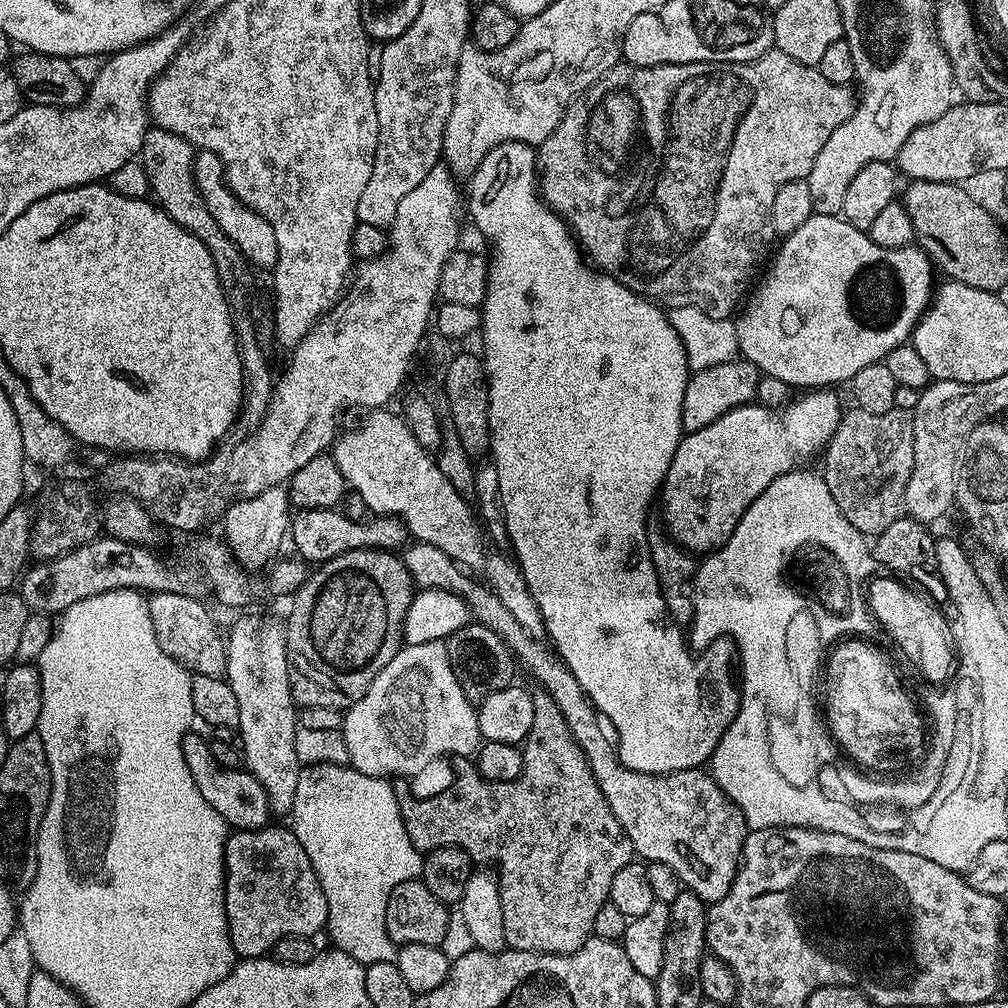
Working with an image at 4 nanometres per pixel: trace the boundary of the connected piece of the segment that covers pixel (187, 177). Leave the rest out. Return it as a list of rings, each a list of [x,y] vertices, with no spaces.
[[[149,127],[146,138],[142,138],[140,155],[138,157],[144,165],[148,175],[148,186],[155,203],[163,208],[178,226],[182,226],[194,238],[201,240],[210,250],[210,258],[214,258],[214,266],[218,270],[220,285],[224,288],[224,295],[228,298],[228,306],[232,310],[236,325],[236,342],[240,346],[240,361],[242,362],[242,378],[244,379],[244,401],[240,403],[240,415],[234,425],[235,431],[240,434],[251,434],[262,422],[266,410],[272,401],[274,375],[272,364],[256,337],[256,324],[248,313],[248,278],[245,274],[247,261],[238,250],[238,246],[214,222],[214,214],[206,206],[202,194],[194,178],[194,158],[197,149],[186,138],[174,134],[165,128]]]

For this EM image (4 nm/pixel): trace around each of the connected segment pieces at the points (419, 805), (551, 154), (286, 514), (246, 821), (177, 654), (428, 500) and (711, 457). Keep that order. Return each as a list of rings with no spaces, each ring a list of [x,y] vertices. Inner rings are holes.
[[[536,690],[532,692],[532,701],[534,702],[534,726],[530,726],[530,734],[522,745],[524,761],[522,762],[522,774],[517,780],[490,782],[486,778],[482,778],[482,774],[476,771],[473,761],[469,757],[456,756],[452,784],[436,797],[416,799],[410,794],[409,781],[404,778],[393,779],[391,785],[394,790],[394,798],[398,798],[406,834],[410,834],[410,842],[414,842],[414,846],[421,854],[427,854],[435,848],[449,844],[455,848],[461,848],[477,865],[492,866],[488,864],[496,864],[494,872],[500,885],[504,942],[509,949],[518,952],[557,952],[565,956],[567,952],[579,950],[592,936],[594,918],[598,915],[598,910],[602,910],[602,906],[608,903],[610,882],[613,880],[614,874],[618,874],[618,870],[622,870],[622,866],[633,863],[634,853],[630,838],[622,830],[618,818],[614,818],[614,810],[610,810],[610,802],[606,802],[606,798],[590,770],[590,762],[586,762],[586,754],[580,749],[578,742],[574,742],[574,734],[570,734],[570,726],[566,722],[566,718],[562,718],[562,710],[558,710],[558,704],[554,702],[554,698],[550,698],[550,694],[546,694],[542,690]]]
[[[621,62],[587,92],[573,100],[558,122],[554,134],[538,145],[538,188],[544,203],[570,226],[587,259],[599,271],[613,276],[619,284],[625,284],[639,296],[645,296],[665,309],[694,306],[694,310],[702,310],[702,314],[710,314],[710,318],[727,320],[741,307],[746,296],[744,287],[753,283],[752,275],[761,271],[770,248],[764,245],[764,212],[768,212],[768,204],[720,204],[717,193],[726,159],[724,152],[728,152],[728,132],[720,132],[720,72],[716,72],[716,68],[697,68],[695,64],[655,64],[649,68],[639,68]],[[716,204],[720,204],[720,208],[724,208],[724,216],[732,216],[732,220],[724,220],[724,224],[712,224],[712,208],[716,208]]]
[[[281,485],[268,487],[254,496],[240,498],[240,501],[225,509],[222,516],[226,536],[224,542],[240,567],[250,572],[260,567],[263,569],[278,554],[276,552],[283,540],[285,543],[290,530],[291,510],[287,489]]]
[[[189,735],[180,741],[180,755],[188,763],[188,773],[196,780],[201,794],[220,812],[220,817],[227,820],[236,830],[251,830],[265,827],[269,823],[270,809],[266,790],[260,788],[260,783],[252,779],[252,773],[247,770],[229,770],[223,768],[210,754],[206,747],[205,737]]]
[[[153,592],[147,597],[150,622],[154,622],[154,634],[158,638],[158,646],[174,662],[178,662],[192,676],[218,676],[223,677],[228,671],[228,645],[225,635],[216,626],[215,620],[208,613],[203,599],[195,596],[183,596],[173,592]]]
[[[392,410],[369,411],[367,413],[368,420],[362,421],[360,424],[360,436],[358,433],[352,432],[349,434],[348,440],[340,438],[332,445],[330,454],[336,460],[338,470],[342,470],[345,485],[355,495],[362,498],[365,509],[369,513],[376,516],[395,516],[396,519],[401,520],[408,528],[409,537],[413,541],[438,546],[438,550],[442,550],[442,554],[449,556],[455,564],[460,565],[469,573],[484,572],[485,578],[483,577],[483,579],[486,581],[487,587],[491,588],[492,593],[498,598],[498,602],[502,602],[502,606],[506,606],[506,610],[510,610],[510,614],[514,614],[514,619],[522,625],[522,630],[526,630],[526,634],[543,641],[546,633],[542,614],[538,610],[538,602],[534,602],[524,581],[524,575],[520,572],[515,559],[508,554],[503,556],[504,552],[500,550],[488,552],[490,544],[473,505],[465,500],[462,494],[458,494],[458,490],[454,490],[454,486],[450,486],[446,474],[442,474],[442,470],[438,470],[429,449],[424,447],[415,431],[409,428],[407,419],[403,415],[395,416],[394,413],[388,411]]]
[[[805,391],[781,412],[771,412],[761,402],[739,404],[710,422],[710,426],[688,432],[678,450],[674,450],[674,458],[664,475],[663,527],[667,535],[693,554],[707,554],[727,542],[740,516],[774,478],[825,451],[842,415],[840,400],[832,392],[835,391]]]

